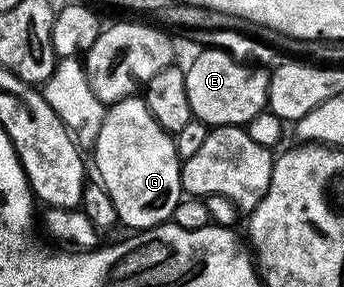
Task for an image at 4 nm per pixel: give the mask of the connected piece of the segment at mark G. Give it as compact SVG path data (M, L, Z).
M142 96L126 98L106 107L103 123L95 138L93 153L95 153L95 170L100 178L98 181L112 200L118 221L123 226L127 225L128 231L152 230L162 222L171 221L179 199L185 194L183 167L181 159L177 156L173 135L165 128L161 128L157 120L153 120L153 112L149 112L147 101Z

